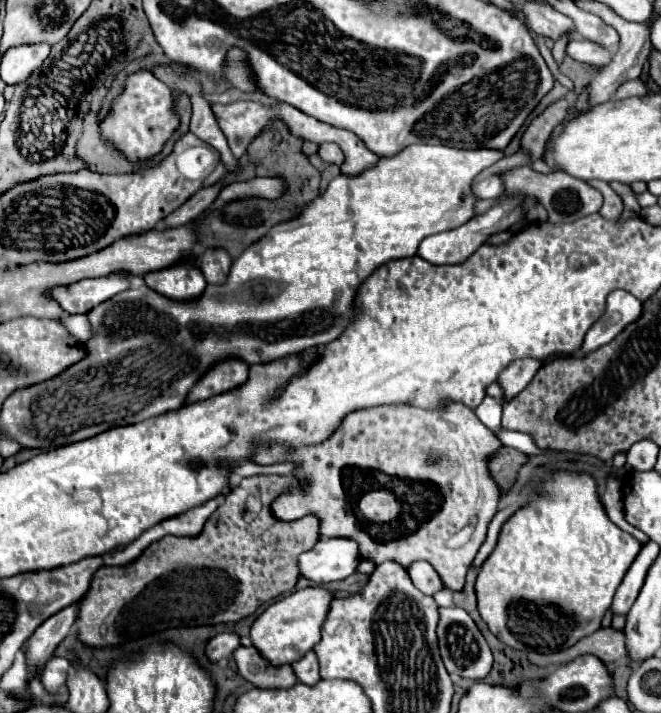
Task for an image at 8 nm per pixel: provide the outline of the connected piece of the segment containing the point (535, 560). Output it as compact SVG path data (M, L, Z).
M559 471L559 473L549 473L547 475L547 481L539 485L543 489L545 495L539 495L535 501L529 501L525 503L501 529L499 533L499 541L497 541L497 547L493 549L493 553L489 555L489 559L483 563L483 567L479 569L479 575L477 575L477 583L475 583L475 591L477 591L477 609L479 609L479 615L481 619L487 623L489 631L505 645L513 647L513 649L519 649L519 651L537 651L537 653L557 653L557 651L563 651L571 645L575 645L579 639L595 633L599 627L601 627L601 619L605 615L605 611L611 607L611 601L613 601L613 595L619 587L619 583L623 581L627 569L631 567L631 563L635 561L639 549L641 549L641 543L627 535L625 531L621 531L615 523L609 521L601 501L599 501L599 493L597 493L597 483L591 475L585 475L585 473L567 473L567 471Z

